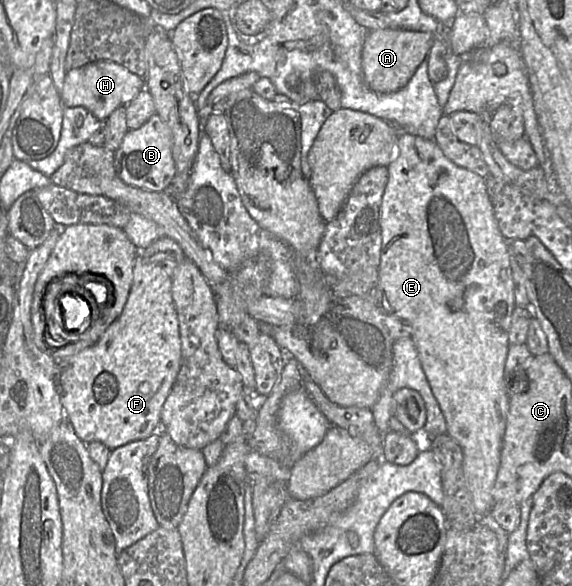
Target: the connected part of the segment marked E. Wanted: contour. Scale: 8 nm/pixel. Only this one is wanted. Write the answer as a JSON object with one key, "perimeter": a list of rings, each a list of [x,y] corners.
{"perimeter":[[[399,132],[392,147],[388,181],[380,205],[381,253],[376,287],[376,306],[385,315],[399,319],[410,328],[411,339],[418,352],[422,369],[446,421],[446,433],[461,447],[463,472],[470,492],[474,510],[479,519],[490,516],[495,505],[493,486],[500,466],[502,439],[509,410],[509,397],[504,384],[504,369],[509,348],[509,332],[515,309],[514,280],[508,241],[502,235],[494,215],[493,205],[487,191],[486,179],[459,167],[450,161],[434,139],[426,139],[407,132]]]}

